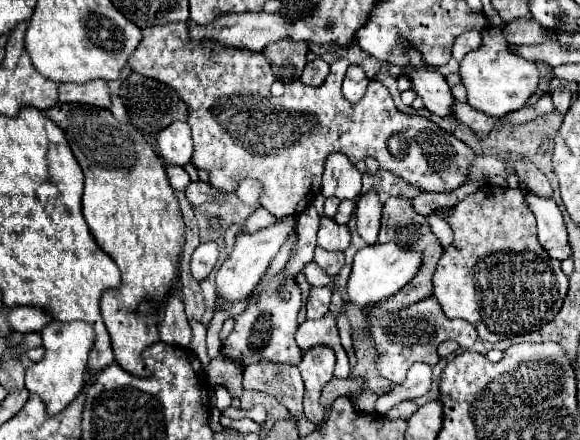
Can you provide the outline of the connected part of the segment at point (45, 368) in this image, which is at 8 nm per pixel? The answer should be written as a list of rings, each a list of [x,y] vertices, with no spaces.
[[[53,320],[47,328],[41,330],[45,354],[39,362],[33,362],[25,370],[25,388],[33,394],[39,394],[47,406],[47,414],[61,412],[75,396],[83,390],[85,368],[91,346],[95,344],[95,332],[87,322],[59,322]]]

